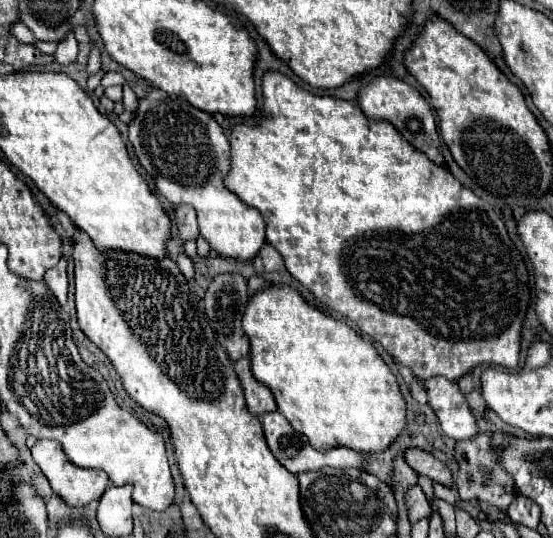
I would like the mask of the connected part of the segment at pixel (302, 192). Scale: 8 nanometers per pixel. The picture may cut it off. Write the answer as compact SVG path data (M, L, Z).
M279 72L265 74L263 96L265 102L261 124L239 124L229 136L231 172L225 178L225 186L233 194L237 194L243 204L259 208L267 224L267 242L279 250L289 274L299 280L309 292L313 292L325 306L353 320L361 328L361 332L369 334L375 342L379 342L389 352L389 356L411 368L413 374L421 378L445 376L449 380L459 380L479 364L499 364L505 368L517 368L521 352L521 330L531 302L529 272L521 252L511 242L503 220L495 214L491 204L483 202L479 196L475 196L473 190L465 188L447 168L437 166L425 154L415 150L389 122L371 122L369 126L369 118L361 112L359 104L331 96L311 94Z

